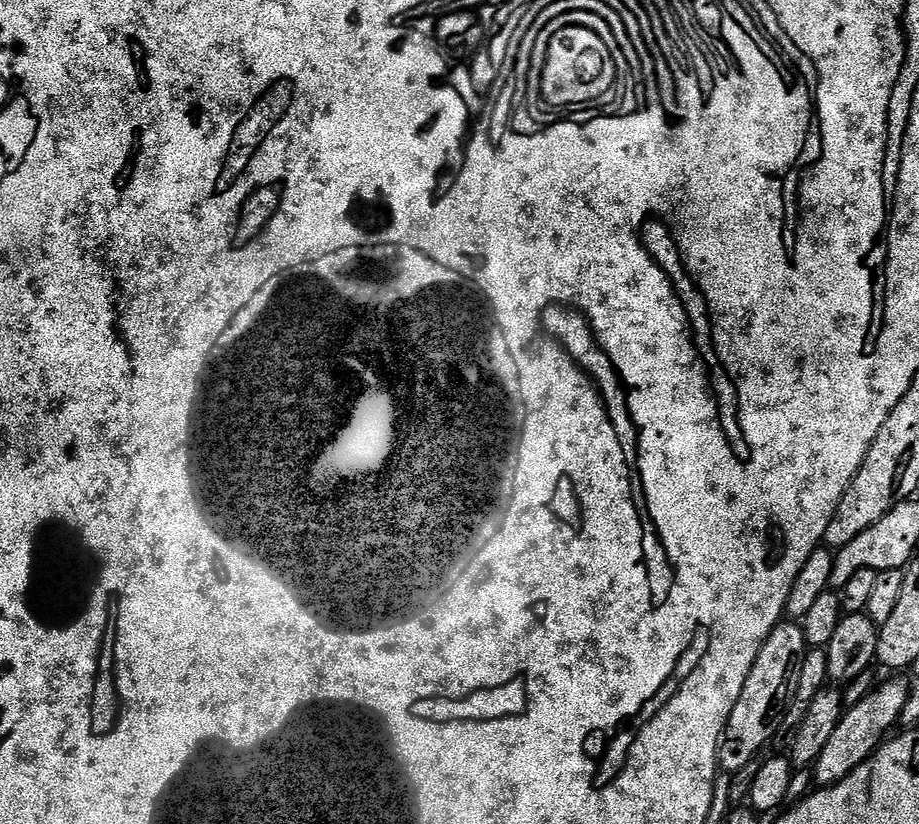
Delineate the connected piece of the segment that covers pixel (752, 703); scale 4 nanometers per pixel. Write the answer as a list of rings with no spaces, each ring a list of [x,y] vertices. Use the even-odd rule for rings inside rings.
[[[781,622],[769,634],[750,674],[746,686],[742,686],[742,698],[734,702],[734,710],[724,727],[724,737],[720,739],[720,759],[718,768],[721,773],[742,770],[746,762],[757,759],[764,747],[773,743],[776,728],[784,717],[796,683],[804,665],[806,654],[810,651],[804,632],[799,623]]]

